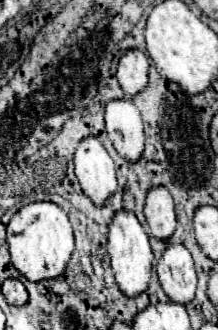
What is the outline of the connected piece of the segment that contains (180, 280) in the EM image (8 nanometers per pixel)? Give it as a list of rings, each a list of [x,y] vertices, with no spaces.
[[[170,244],[160,262],[158,278],[166,296],[176,304],[188,304],[196,292],[196,270],[190,252],[182,244]]]

